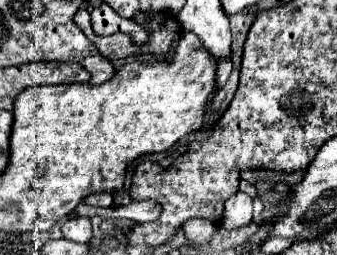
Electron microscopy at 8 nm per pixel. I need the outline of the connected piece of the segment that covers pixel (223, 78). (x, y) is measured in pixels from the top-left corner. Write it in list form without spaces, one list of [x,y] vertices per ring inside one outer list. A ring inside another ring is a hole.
[[[220,61],[218,63],[218,75],[216,75],[216,91],[220,91],[224,87],[224,83],[228,81],[232,71],[232,63],[230,61]]]

